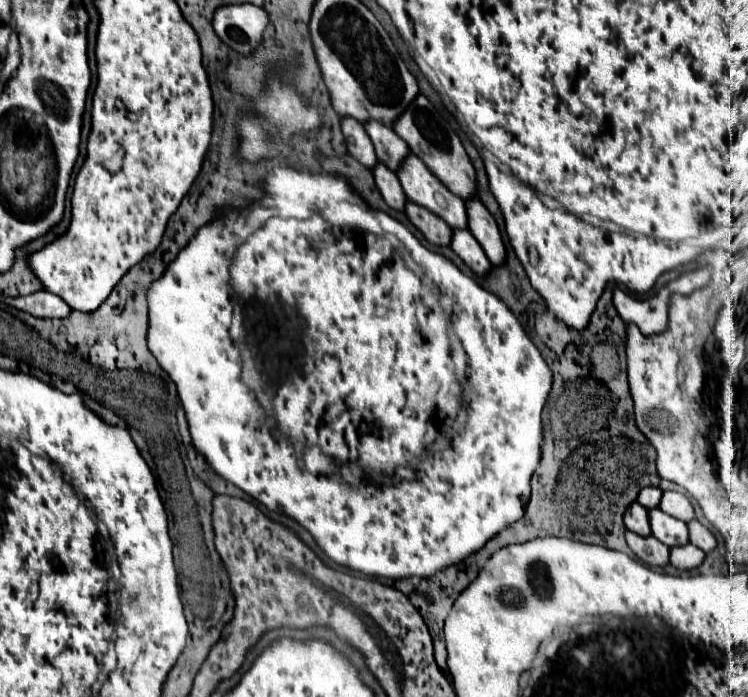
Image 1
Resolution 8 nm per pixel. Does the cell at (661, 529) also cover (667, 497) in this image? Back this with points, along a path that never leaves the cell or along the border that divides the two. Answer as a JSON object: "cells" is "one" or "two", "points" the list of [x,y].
{"cells":"two","points":[[658,507],[662,512],[687,523]]}

